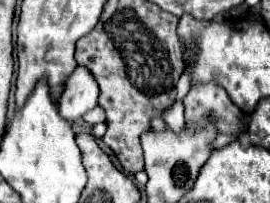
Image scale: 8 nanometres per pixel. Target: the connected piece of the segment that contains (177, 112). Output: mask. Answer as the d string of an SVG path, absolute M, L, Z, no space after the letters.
M176 101L172 109L166 109L162 113L162 119L164 119L164 123L168 123L168 127L172 127L178 133L184 125L184 103Z

